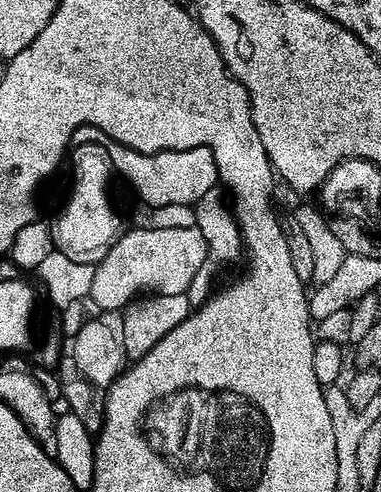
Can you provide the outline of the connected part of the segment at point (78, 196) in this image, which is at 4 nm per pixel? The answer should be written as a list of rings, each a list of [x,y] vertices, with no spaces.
[[[84,142],[76,146],[68,158],[72,164],[70,192],[56,222],[51,225],[51,241],[55,251],[69,259],[95,265],[122,233],[122,226],[108,200],[108,180],[114,169],[103,143]]]

